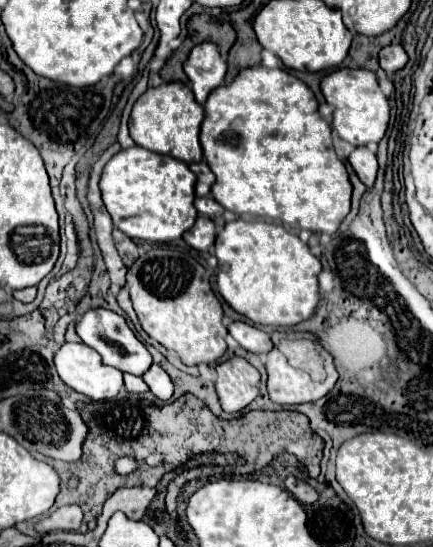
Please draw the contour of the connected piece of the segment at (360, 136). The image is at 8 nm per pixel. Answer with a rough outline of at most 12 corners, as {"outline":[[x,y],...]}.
{"outline":[[335,69],[321,93],[355,147],[381,141],[389,103],[367,69]]}

